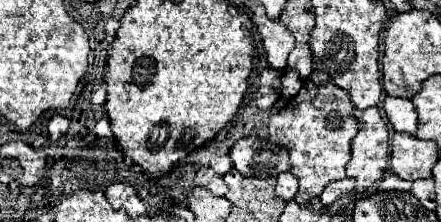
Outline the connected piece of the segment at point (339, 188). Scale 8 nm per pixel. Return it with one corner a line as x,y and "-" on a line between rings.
345,178
345,180
339,180
339,182
329,182
329,184
325,186
323,194
319,196
319,200
321,200
323,206
329,206
329,204
333,204
339,196
343,196
345,192
351,192
353,188
355,188
355,182
353,182
351,178

